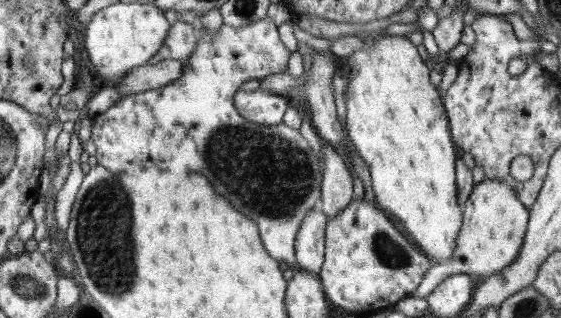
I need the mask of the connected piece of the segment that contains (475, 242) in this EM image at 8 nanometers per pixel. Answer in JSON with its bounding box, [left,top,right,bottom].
[415,179,529,299]

